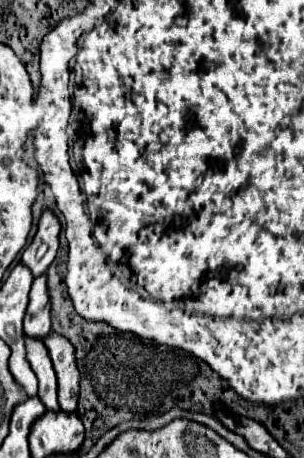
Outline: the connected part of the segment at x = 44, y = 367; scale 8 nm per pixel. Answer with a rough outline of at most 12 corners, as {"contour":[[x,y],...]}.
{"contour":[[26,337],[26,359],[40,381],[38,399],[58,411],[56,373],[44,343]]}

